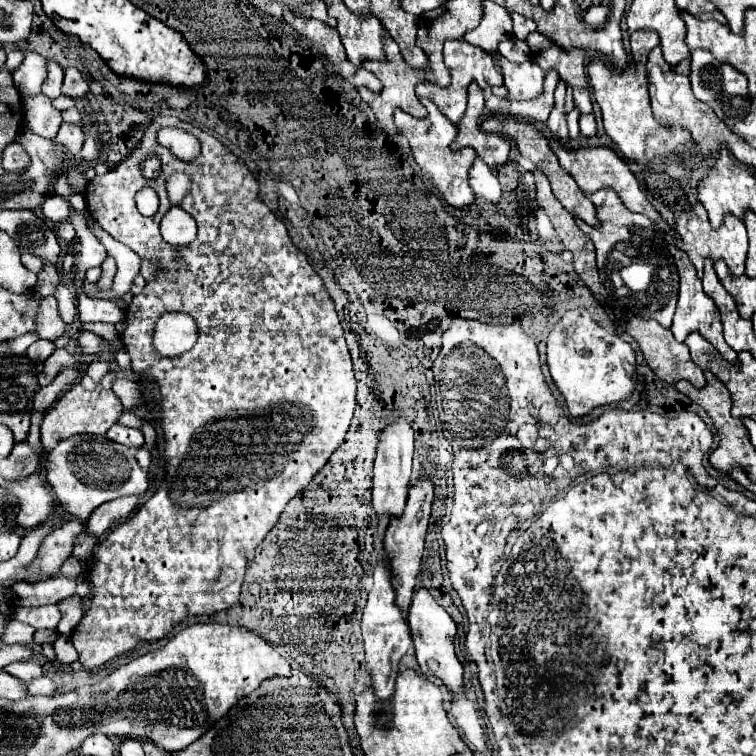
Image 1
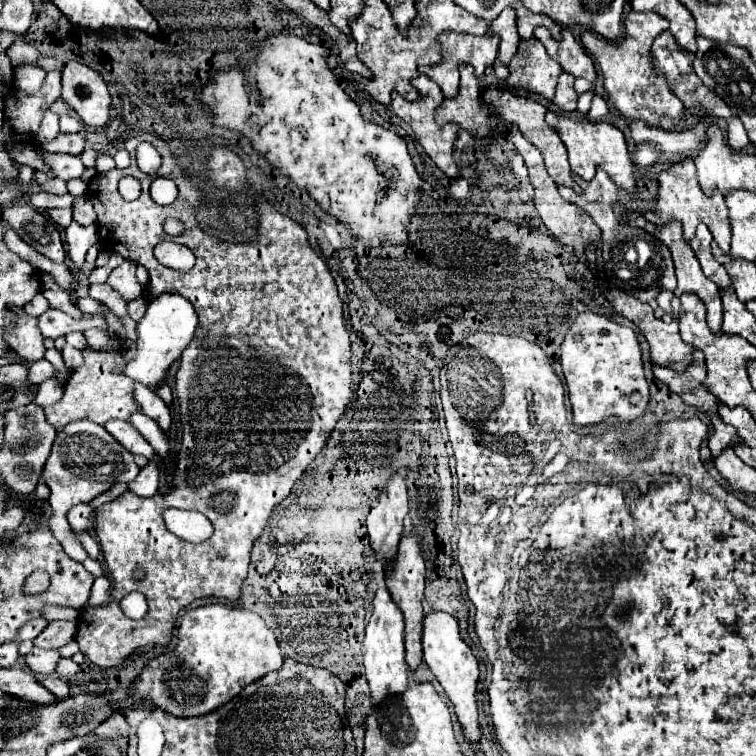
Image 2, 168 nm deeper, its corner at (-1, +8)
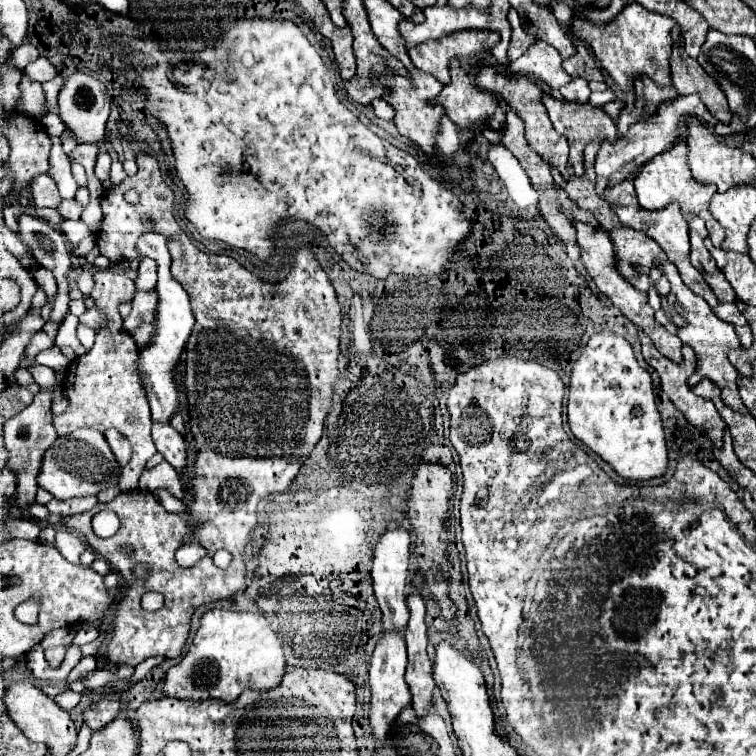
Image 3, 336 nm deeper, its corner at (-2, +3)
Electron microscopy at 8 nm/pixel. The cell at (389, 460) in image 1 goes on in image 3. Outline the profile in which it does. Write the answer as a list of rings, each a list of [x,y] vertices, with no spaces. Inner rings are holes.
[[[389,529],[375,547],[373,557],[373,587],[379,607],[383,611],[383,629],[385,631],[399,631],[403,633],[407,627],[407,565],[409,565],[409,533],[403,529]]]

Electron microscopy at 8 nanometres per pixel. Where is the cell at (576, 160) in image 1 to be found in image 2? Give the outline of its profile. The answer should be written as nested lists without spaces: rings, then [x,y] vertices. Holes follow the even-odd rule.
[[[548,110],[546,114],[546,124],[550,124],[552,130],[556,130],[564,142],[564,146],[568,148],[568,158],[570,158],[570,166],[572,172],[578,174],[582,180],[590,180],[594,178],[596,168],[602,168],[610,174],[610,178],[614,180],[614,184],[628,192],[630,196],[636,192],[636,178],[634,178],[634,164],[630,160],[630,154],[626,150],[626,142],[622,132],[608,124],[608,122],[576,122],[568,116],[558,116],[554,112]]]

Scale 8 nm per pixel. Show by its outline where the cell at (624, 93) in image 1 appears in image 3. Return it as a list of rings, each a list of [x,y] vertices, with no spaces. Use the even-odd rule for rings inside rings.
[[[631,3],[605,25],[595,25],[583,15],[575,13],[571,21],[571,31],[591,47],[593,55],[601,61],[603,69],[617,81],[617,85],[621,89],[627,89],[629,79],[641,79],[643,75],[651,77],[657,85],[671,85],[669,55],[673,47],[673,25],[675,21],[671,17],[651,13],[645,7],[639,7],[639,3]]]

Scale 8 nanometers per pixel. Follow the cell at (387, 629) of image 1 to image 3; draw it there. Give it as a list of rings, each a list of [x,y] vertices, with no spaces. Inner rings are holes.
[[[397,631],[383,633],[381,643],[375,647],[373,657],[371,657],[371,675],[369,675],[369,685],[371,685],[371,713],[369,713],[369,723],[373,729],[373,737],[385,743],[391,723],[397,719],[397,715],[411,703],[411,693],[405,683],[405,665],[407,665],[407,647],[403,635]]]

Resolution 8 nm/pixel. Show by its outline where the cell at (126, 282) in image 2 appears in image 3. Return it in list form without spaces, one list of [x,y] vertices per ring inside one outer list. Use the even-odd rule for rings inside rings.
[[[103,269],[95,271],[93,275],[95,287],[89,293],[89,297],[95,301],[97,309],[105,313],[107,323],[103,327],[97,327],[95,345],[91,351],[83,357],[77,357],[63,379],[63,393],[69,399],[69,407],[65,413],[53,417],[53,425],[57,429],[57,435],[69,435],[75,429],[95,429],[99,433],[105,433],[107,429],[117,429],[127,441],[131,443],[131,461],[123,467],[119,475],[119,487],[121,491],[137,489],[137,481],[141,471],[145,469],[145,463],[157,453],[155,443],[151,439],[151,421],[149,421],[149,401],[143,389],[143,381],[139,377],[139,353],[133,337],[123,331],[123,319],[117,311],[121,301],[131,299],[135,293],[135,283],[131,277],[127,277],[121,271]]]

